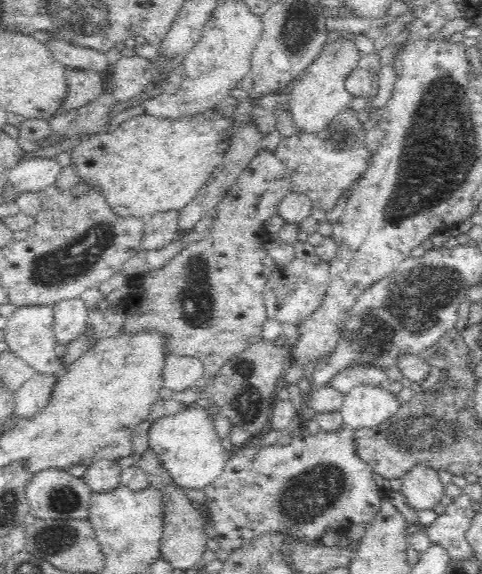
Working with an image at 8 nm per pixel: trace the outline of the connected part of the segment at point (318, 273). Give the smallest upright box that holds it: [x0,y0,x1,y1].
[263,239,330,329]

